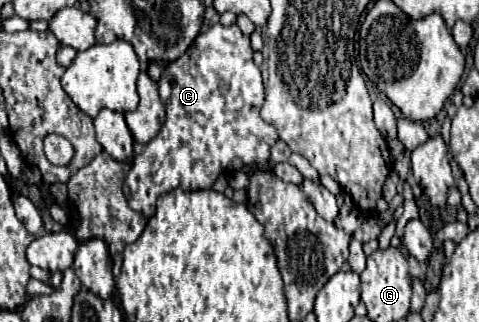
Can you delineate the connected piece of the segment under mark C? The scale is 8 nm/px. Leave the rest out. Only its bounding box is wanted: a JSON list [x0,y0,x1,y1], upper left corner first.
[122,23,278,217]

